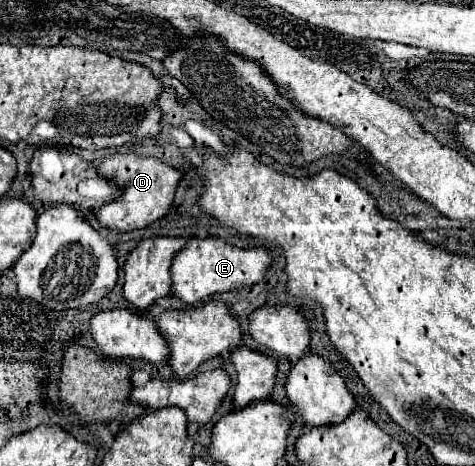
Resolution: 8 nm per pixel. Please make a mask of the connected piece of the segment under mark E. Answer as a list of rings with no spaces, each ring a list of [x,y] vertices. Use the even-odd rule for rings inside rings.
[[[192,237],[186,245],[174,255],[170,273],[172,273],[172,295],[184,303],[200,303],[210,299],[212,295],[220,295],[224,291],[244,289],[262,281],[264,271],[270,267],[272,257],[264,247],[254,249],[238,249],[220,239],[198,239]]]

